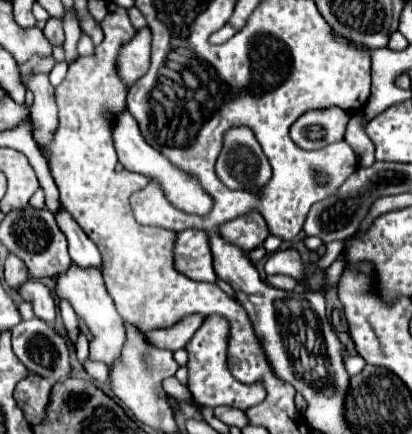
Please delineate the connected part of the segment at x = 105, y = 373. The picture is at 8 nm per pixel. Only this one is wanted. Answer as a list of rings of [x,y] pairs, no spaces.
[[[87,360],[85,362],[85,372],[93,378],[93,380],[99,380],[99,382],[109,382],[109,366],[101,366],[99,362],[91,362]]]

